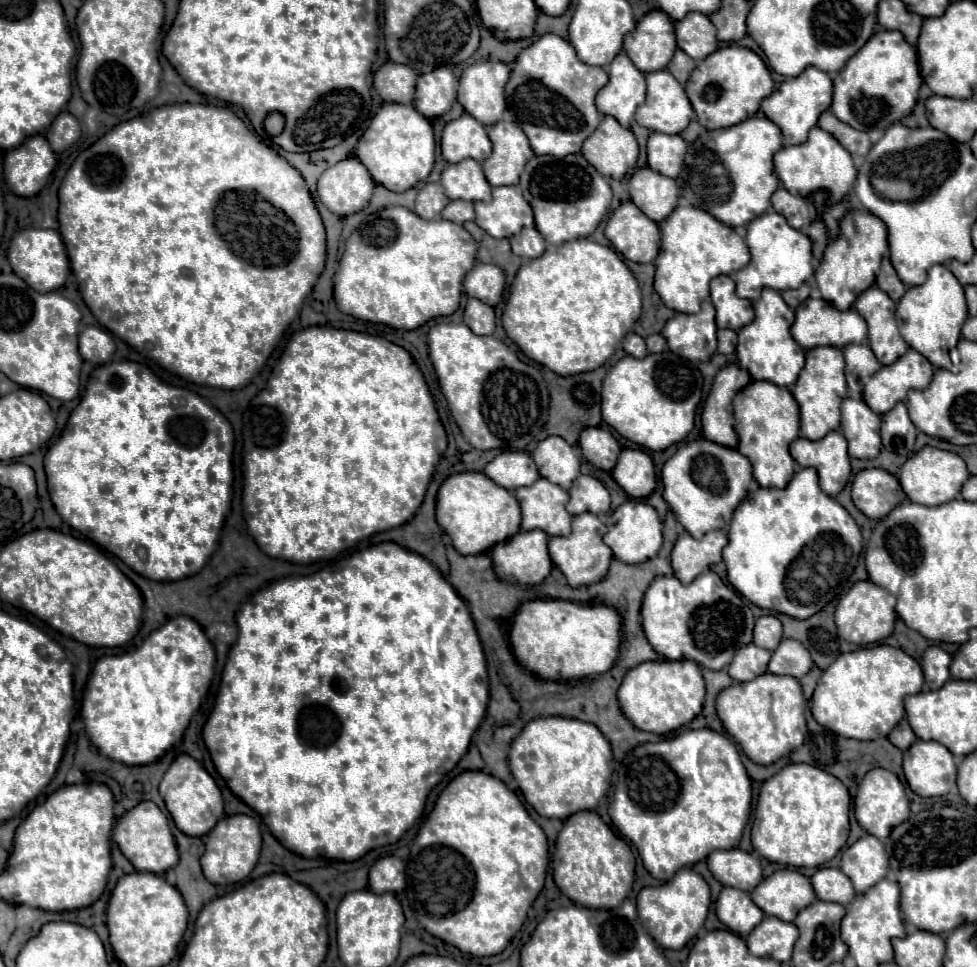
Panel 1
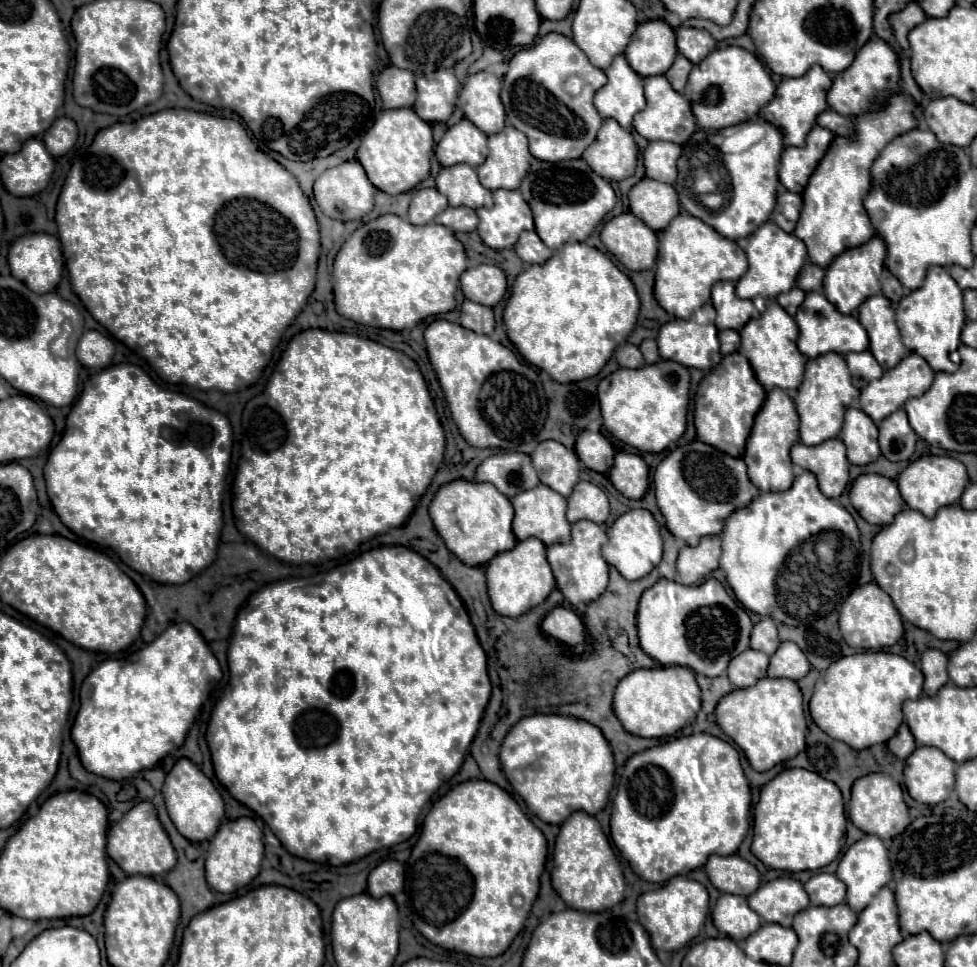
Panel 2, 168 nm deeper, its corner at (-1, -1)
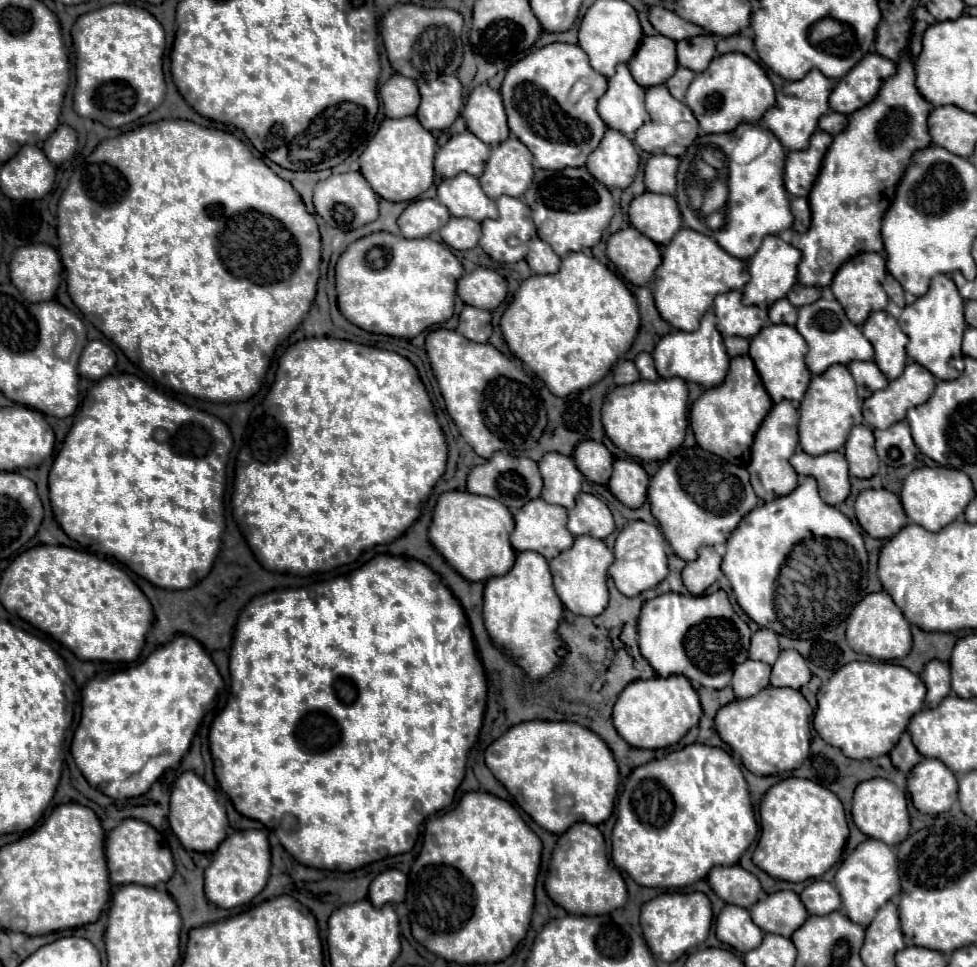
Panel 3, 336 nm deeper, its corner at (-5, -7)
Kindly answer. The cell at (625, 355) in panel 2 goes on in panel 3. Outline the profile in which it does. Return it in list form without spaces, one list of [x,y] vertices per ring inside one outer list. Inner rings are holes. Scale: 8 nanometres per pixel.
[[[621,359],[613,367],[613,381],[615,381],[615,385],[629,385],[629,383],[633,383],[637,379],[639,379],[639,373],[637,373],[637,367],[633,365],[633,361]]]

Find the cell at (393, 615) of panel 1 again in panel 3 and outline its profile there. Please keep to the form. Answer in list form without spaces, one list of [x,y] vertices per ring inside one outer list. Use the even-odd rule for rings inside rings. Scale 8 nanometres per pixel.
[[[377,555],[347,577],[335,577],[305,589],[277,589],[253,597],[239,613],[235,635],[237,651],[233,637],[229,659],[231,694],[225,708],[215,716],[209,729],[215,777],[221,789],[233,801],[235,809],[249,819],[261,821],[267,829],[277,833],[277,839],[289,855],[293,855],[299,863],[315,869],[350,872],[373,861],[411,851],[419,835],[419,825],[425,821],[425,817],[453,803],[455,791],[465,775],[467,753],[477,741],[481,729],[487,697],[485,671],[477,659],[465,611],[453,593],[441,583],[439,575],[425,563],[411,557]],[[313,753],[319,755],[319,759],[311,759]],[[287,815],[295,819],[283,819]]]

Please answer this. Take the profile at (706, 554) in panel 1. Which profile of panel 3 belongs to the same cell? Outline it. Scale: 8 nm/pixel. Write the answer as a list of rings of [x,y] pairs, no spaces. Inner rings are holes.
[[[701,547],[699,557],[683,569],[683,585],[691,595],[701,595],[721,577],[721,555],[715,547]]]

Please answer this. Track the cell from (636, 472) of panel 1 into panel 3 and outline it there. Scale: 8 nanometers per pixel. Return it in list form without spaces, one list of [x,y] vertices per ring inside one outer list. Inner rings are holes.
[[[615,459],[613,475],[609,479],[609,491],[627,507],[637,509],[647,501],[649,475],[635,461]]]

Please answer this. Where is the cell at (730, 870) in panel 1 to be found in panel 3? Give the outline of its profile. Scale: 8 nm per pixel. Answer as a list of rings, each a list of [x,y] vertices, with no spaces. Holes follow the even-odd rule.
[[[739,865],[713,867],[709,871],[707,879],[719,899],[723,899],[725,903],[731,903],[731,905],[745,907],[745,909],[751,907],[753,903],[757,903],[759,893],[761,893],[761,885],[759,885],[757,877]]]

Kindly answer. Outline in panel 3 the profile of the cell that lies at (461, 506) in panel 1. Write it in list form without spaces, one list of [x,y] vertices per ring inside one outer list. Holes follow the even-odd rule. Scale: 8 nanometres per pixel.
[[[449,491],[437,499],[429,527],[431,545],[445,561],[467,581],[487,581],[505,575],[515,561],[515,551],[509,545],[513,517],[505,505],[491,497],[477,497],[467,491]]]

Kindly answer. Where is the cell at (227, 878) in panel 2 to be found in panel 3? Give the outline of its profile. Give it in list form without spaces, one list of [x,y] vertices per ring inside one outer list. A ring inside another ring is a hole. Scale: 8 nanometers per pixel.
[[[259,829],[235,831],[221,843],[221,849],[215,851],[211,865],[205,869],[205,895],[211,903],[215,903],[221,909],[245,905],[267,885],[269,867],[271,851],[267,835]]]

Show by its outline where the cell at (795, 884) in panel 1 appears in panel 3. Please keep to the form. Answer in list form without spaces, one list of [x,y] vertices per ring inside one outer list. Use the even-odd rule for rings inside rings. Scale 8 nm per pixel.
[[[777,891],[761,899],[751,907],[753,923],[765,933],[777,933],[791,937],[809,915],[801,905],[801,899],[793,891]]]

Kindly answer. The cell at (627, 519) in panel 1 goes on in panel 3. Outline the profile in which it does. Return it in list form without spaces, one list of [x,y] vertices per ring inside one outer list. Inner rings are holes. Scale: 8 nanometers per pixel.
[[[629,521],[619,533],[613,553],[615,553],[615,563],[609,567],[609,575],[615,581],[615,587],[627,597],[635,597],[647,589],[653,589],[669,573],[667,553],[665,553],[665,537],[651,523]]]

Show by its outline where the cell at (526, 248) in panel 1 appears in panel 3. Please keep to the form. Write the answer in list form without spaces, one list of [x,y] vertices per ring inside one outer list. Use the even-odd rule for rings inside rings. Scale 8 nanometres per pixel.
[[[533,237],[533,241],[529,241],[527,263],[533,269],[533,273],[557,273],[561,265],[561,257],[545,241]]]

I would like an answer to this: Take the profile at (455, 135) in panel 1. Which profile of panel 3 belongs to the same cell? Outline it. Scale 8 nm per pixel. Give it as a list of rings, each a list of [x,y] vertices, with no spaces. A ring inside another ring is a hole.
[[[463,131],[459,135],[453,135],[435,153],[435,173],[441,177],[455,177],[459,173],[481,177],[487,159],[489,147],[471,131]]]

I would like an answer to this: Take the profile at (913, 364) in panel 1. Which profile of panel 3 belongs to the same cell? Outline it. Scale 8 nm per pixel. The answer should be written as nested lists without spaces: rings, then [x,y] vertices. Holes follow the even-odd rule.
[[[909,363],[903,375],[889,383],[887,389],[873,393],[863,403],[863,419],[875,429],[903,421],[907,409],[925,403],[935,389],[935,377],[917,363]]]

